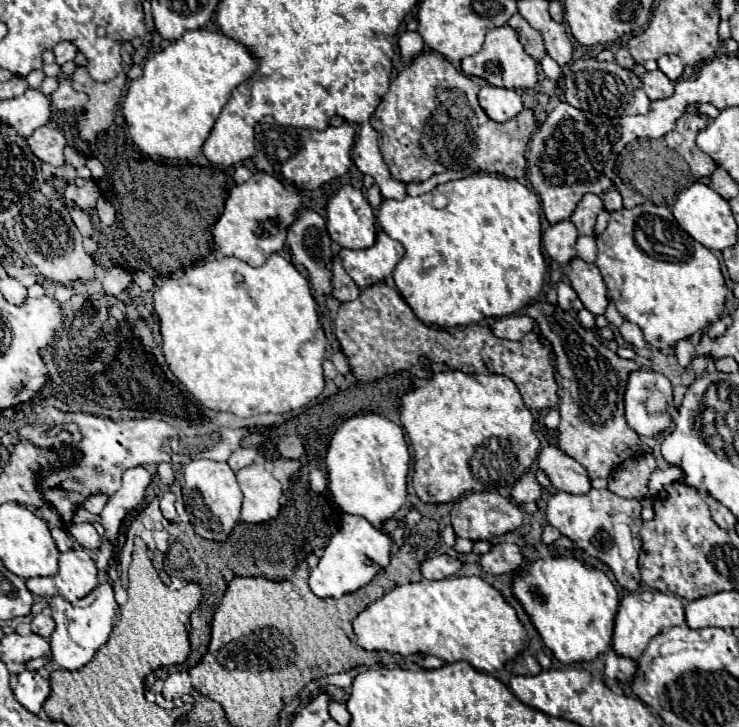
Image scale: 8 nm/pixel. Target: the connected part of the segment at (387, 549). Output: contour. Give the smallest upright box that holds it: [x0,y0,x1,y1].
[309,514,391,598]

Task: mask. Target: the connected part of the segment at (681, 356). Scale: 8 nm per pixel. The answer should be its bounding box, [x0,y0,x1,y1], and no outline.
[675,340,695,368]

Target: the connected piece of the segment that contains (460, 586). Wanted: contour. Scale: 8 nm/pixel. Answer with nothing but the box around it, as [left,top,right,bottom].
[352,576,529,672]

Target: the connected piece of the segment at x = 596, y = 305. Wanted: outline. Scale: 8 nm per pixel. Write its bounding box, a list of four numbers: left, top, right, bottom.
[567,258,607,316]

